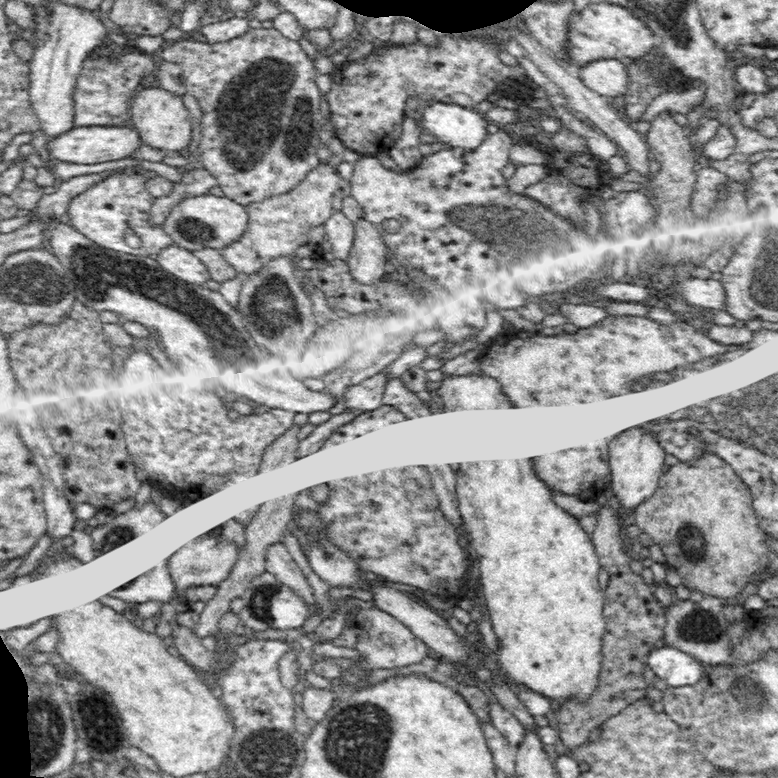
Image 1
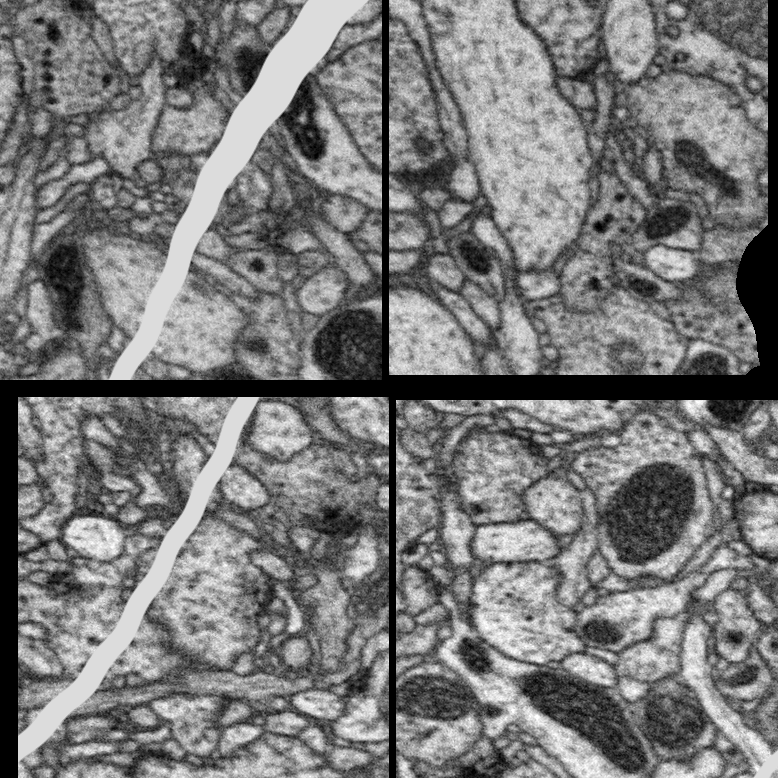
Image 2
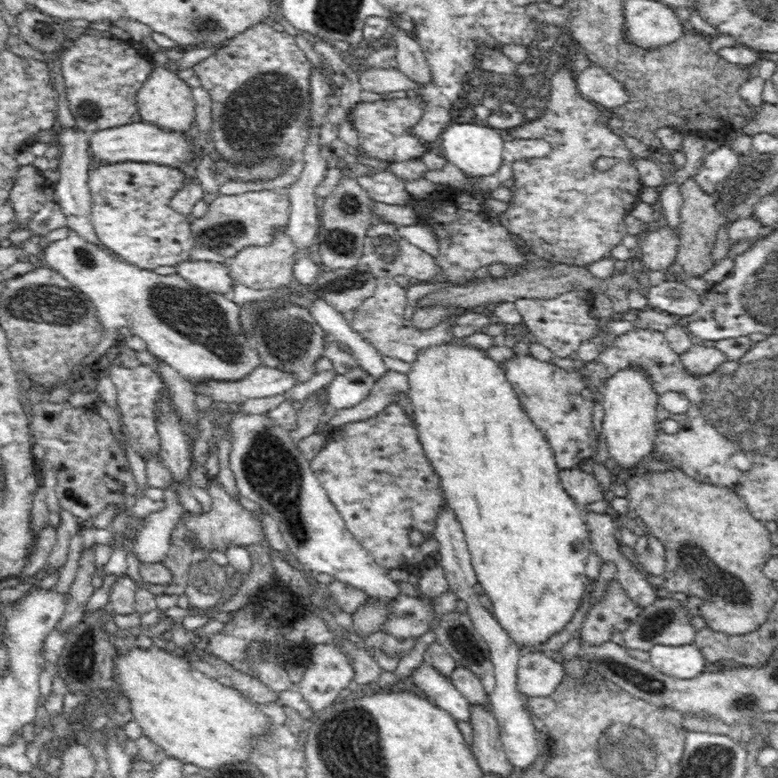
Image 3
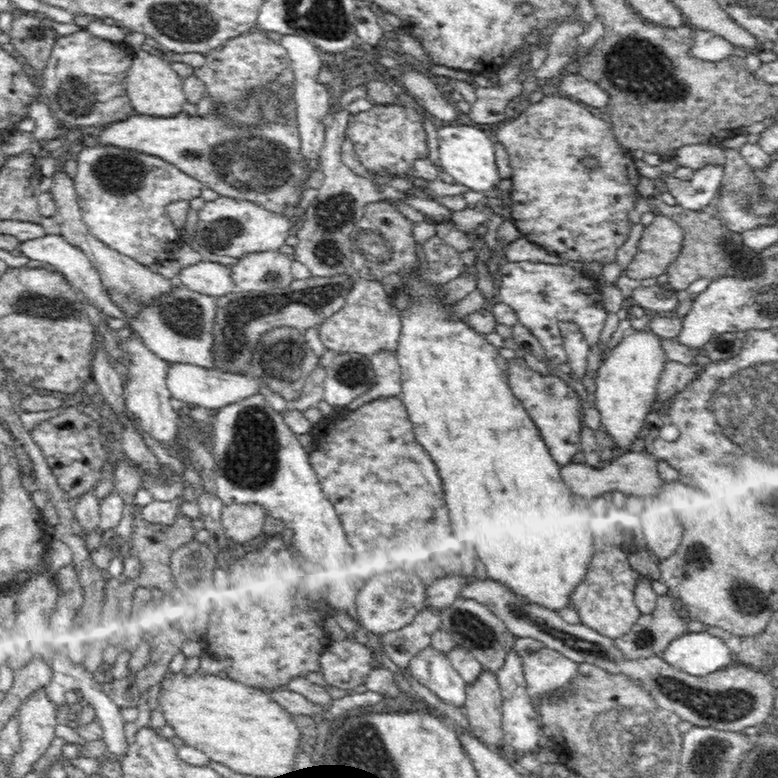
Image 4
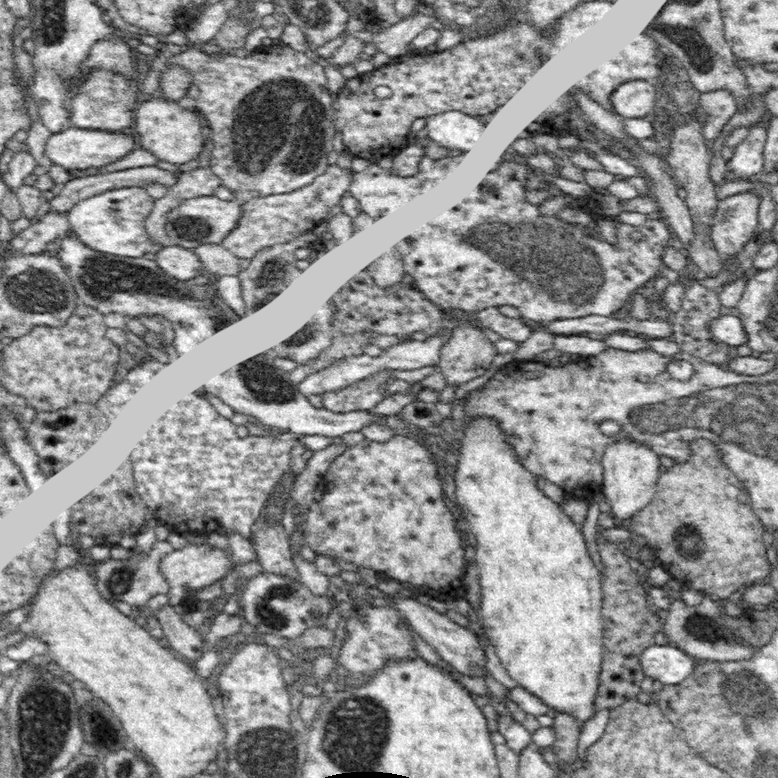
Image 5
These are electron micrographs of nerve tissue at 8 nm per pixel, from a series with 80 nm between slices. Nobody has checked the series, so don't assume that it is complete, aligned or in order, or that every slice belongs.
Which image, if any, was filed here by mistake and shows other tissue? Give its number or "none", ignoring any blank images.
none

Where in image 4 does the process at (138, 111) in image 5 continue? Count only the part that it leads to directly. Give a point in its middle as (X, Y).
(154, 90)

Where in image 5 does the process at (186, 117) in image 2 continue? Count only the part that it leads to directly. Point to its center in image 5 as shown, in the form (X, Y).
(194, 567)

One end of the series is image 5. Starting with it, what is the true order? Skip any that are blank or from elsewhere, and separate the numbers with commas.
5, 1, 2, 3, 4

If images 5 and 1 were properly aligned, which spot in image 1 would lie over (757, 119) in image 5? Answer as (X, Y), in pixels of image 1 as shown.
(735, 102)

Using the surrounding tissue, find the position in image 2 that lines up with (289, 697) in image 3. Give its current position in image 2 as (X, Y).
(290, 305)

